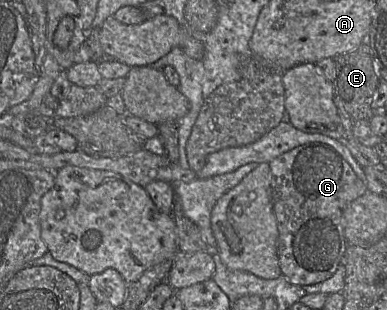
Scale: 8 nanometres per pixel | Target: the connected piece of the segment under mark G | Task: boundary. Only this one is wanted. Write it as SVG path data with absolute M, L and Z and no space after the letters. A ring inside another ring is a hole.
M313 142L297 146L271 162L273 210L277 219L277 254L282 275L293 285L310 286L324 282L336 272L347 248L342 216L346 207L368 189L349 163L331 146Z

